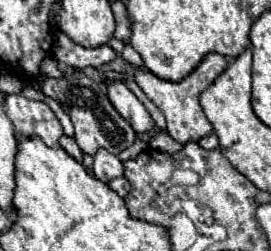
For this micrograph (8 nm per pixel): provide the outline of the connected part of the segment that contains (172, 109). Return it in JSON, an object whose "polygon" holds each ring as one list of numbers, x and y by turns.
{"polygon":[[211,53,207,55,201,65,189,75,185,77,183,81,179,83,167,83,155,75,151,75,149,71,143,71,143,69,137,69,135,71,135,81,137,85,143,89,143,93,163,111,165,119,167,119,167,133,181,145,185,145,187,141,199,141,207,135,213,133,213,125,209,123,209,119,205,117,201,105,199,105,199,95,227,69,227,59,219,53]]}

